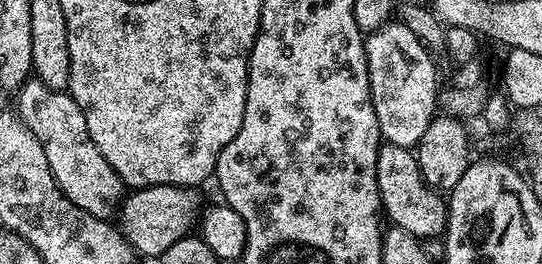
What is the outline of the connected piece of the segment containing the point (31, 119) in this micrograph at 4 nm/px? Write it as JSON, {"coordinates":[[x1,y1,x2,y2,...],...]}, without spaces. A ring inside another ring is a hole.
{"coordinates":[[28,80,23,83,17,97,18,117,45,148,45,160,49,160,49,168,63,195,73,200,77,208,98,218,110,219,111,206,118,207,124,197,125,183,121,176,117,176,109,160,97,152,97,144,93,144,87,131,85,116,71,99,70,93,50,90,44,82]]}

